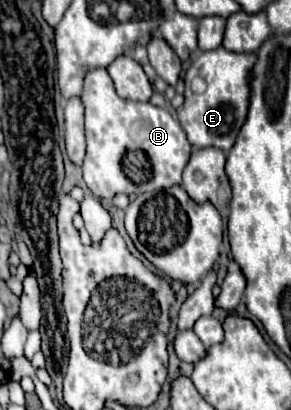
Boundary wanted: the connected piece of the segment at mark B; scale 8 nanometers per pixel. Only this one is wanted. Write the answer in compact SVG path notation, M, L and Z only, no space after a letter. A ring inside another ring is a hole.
M105 68L87 74L81 98L85 104L87 136L83 180L95 198L111 200L119 192L143 194L181 184L181 172L193 146L181 124L165 108L119 98Z

